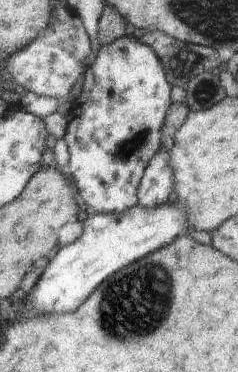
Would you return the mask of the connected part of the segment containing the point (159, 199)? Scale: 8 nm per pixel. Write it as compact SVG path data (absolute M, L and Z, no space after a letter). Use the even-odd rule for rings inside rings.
M158 152L148 162L142 180L137 188L139 205L142 208L156 208L171 202L174 190L174 172L170 166L168 152Z

